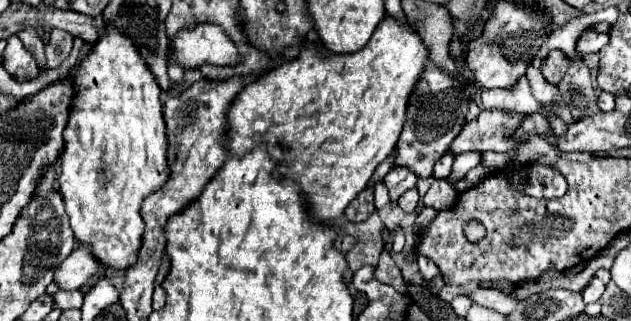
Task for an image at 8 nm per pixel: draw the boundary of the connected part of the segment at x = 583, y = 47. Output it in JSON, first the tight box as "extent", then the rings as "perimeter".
{"extent":[576,29,608,57],"perimeter":[[[584,29],[576,41],[576,55],[584,57],[588,53],[598,53],[604,45],[608,45],[608,33],[596,33],[594,29]]]}

